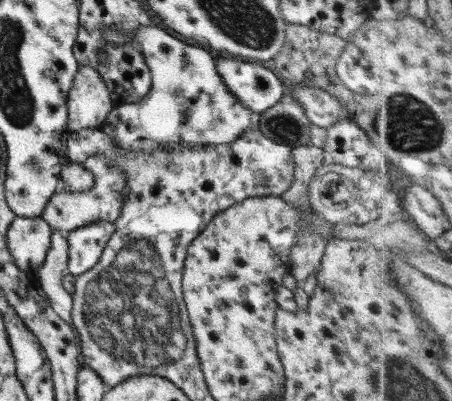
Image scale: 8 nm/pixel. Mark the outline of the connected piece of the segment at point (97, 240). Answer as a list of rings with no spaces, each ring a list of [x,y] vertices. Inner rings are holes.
[[[99,221],[92,225],[79,227],[65,233],[69,244],[68,270],[71,275],[80,276],[97,265],[103,249],[111,235],[115,233],[115,225]]]

